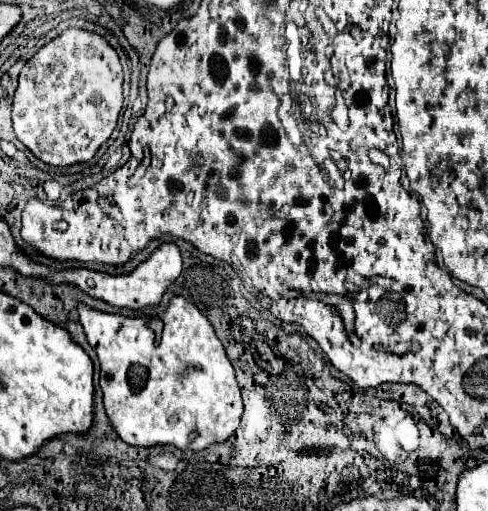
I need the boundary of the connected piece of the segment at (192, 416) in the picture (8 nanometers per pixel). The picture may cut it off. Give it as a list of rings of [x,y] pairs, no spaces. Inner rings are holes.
[[[171,298],[167,312],[161,314],[161,332],[147,328],[141,320],[133,320],[131,316],[101,312],[83,302],[77,304],[77,312],[87,342],[97,352],[101,362],[99,384],[103,390],[105,412],[123,442],[133,446],[171,444],[181,450],[203,450],[215,442],[225,442],[239,428],[243,402],[233,366],[209,320],[185,298]],[[133,380],[143,380],[143,384],[133,386]]]

